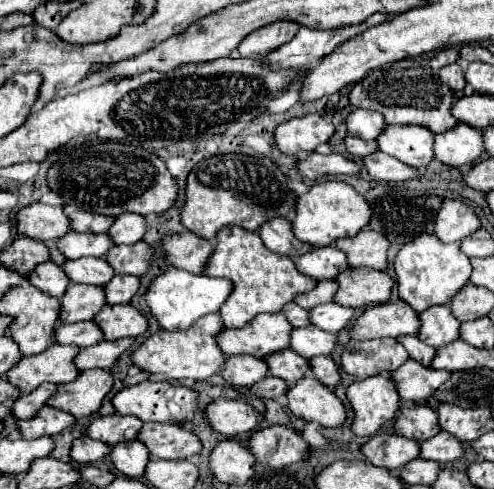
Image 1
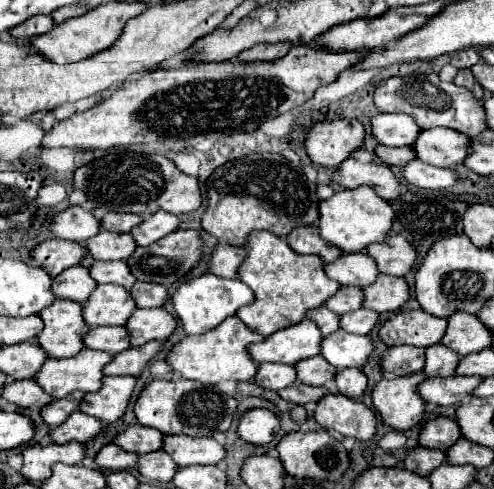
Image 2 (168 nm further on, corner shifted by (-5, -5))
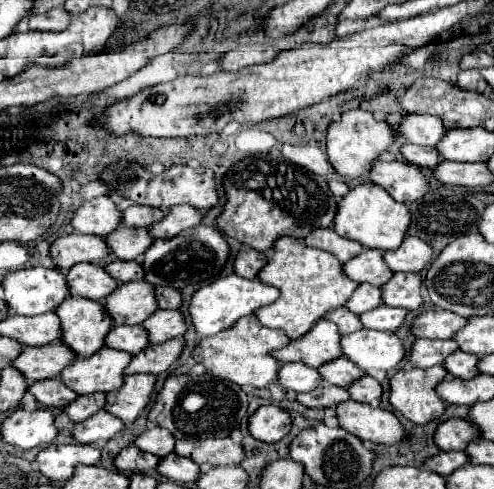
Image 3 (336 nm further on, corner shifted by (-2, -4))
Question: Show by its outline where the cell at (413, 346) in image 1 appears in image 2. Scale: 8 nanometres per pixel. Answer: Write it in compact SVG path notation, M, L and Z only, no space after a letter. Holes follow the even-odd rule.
M432 345L426 349L426 367L424 373L430 377L450 377L456 375L456 363L460 361L460 357L456 355L456 351L444 347L444 345Z

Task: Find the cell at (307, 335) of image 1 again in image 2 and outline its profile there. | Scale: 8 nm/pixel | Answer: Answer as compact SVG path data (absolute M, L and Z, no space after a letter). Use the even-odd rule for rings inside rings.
M336 331L322 341L322 357L338 369L364 367L372 357L374 341L368 335L352 335Z

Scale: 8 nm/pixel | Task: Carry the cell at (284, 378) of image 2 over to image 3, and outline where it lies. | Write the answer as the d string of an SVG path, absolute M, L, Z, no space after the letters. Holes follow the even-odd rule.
M283 364L277 372L277 380L285 390L293 392L309 392L323 382L317 370L305 364Z

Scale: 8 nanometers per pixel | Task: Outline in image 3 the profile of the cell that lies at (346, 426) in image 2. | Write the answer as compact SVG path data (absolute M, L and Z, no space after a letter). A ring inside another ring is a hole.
M345 400L337 406L337 420L343 430L371 444L397 444L407 436L393 412L355 400Z

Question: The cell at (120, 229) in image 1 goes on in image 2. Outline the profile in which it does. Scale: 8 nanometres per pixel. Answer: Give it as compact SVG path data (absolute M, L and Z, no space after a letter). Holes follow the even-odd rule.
M156 211L154 215L148 215L142 225L134 227L132 235L134 235L136 243L140 243L140 247L148 247L148 245L156 243L158 239L162 239L164 235L176 231L180 227L180 223L182 223L182 219L174 213Z

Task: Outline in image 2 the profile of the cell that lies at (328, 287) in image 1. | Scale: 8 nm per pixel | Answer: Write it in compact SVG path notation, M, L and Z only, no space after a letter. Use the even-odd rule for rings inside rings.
M342 287L332 299L328 299L328 307L332 311L336 311L338 315L344 315L344 313L350 313L350 311L356 311L362 307L362 301L364 301L364 293L360 287Z

